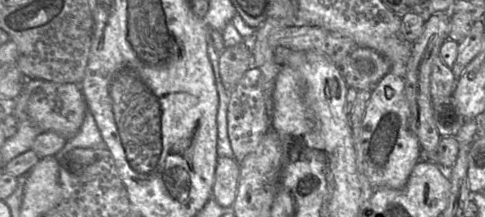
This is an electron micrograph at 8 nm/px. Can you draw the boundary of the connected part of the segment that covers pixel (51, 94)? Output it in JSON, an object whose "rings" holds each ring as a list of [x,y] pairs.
{"rings":[[[44,81],[28,100],[28,114],[42,132],[56,132],[70,139],[80,129],[88,106],[76,83]]]}

